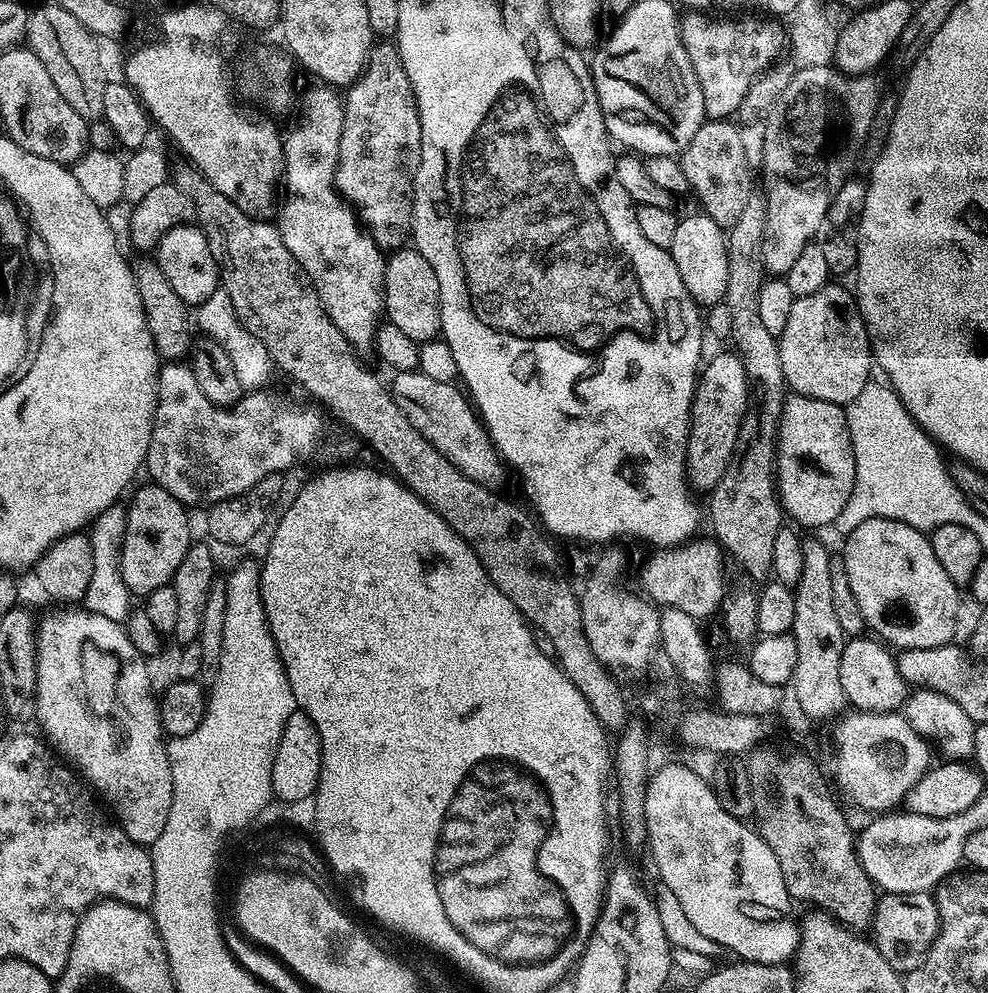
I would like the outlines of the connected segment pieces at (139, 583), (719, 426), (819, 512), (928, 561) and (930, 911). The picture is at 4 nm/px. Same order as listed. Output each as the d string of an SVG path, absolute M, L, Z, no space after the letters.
M153 482L133 491L132 504L127 505L125 540L121 548L120 569L129 593L133 597L149 596L154 590L171 584L186 550L194 543L192 528L188 525L189 509L178 498Z
M728 352L718 353L709 364L707 361L703 365L696 382L696 391L692 394L692 423L688 426L688 449L684 466L687 483L704 494L711 493L712 488L718 486L722 474L726 474L732 461L734 446L738 442L740 423L748 409L748 379L744 367L739 356Z
M792 394L785 399L780 415L780 428L776 431L774 475L783 511L787 515L789 512L797 520L797 525L805 524L808 528L820 528L823 524L835 525L838 514L842 514L842 506L846 506L854 490L854 450L844 414L845 409L841 405L822 402L818 398Z
M870 518L866 522L862 522L862 526L858 526L854 531L847 533L845 540L848 541L844 544L842 557L845 560L846 578L850 578L850 590L854 590L854 598L858 598L858 607L862 609L865 625L867 625L871 631L873 628L873 630L877 632L873 633L875 633L881 641L887 642L893 649L899 650L901 648L933 648L934 646L947 644L953 639L952 635L956 632L956 615L960 612L961 589L950 578L950 574L946 574L942 562L938 562L938 558L932 549L932 541L925 533L918 531L917 528L906 526L897 520Z
M884 892L877 899L870 936L886 962L901 974L917 967L940 928L940 911L935 895L926 892Z

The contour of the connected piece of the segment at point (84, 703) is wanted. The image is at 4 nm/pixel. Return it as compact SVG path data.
M60 610L64 612L52 612L49 616L39 618L35 625L34 633L36 636L36 714L35 719L40 720L40 724L44 727L43 735L46 737L47 743L97 793L108 799L107 807L114 813L115 819L118 821L125 834L135 842L151 846L158 838L158 834L162 834L162 829L166 826L166 818L170 818L170 802L172 801L172 763L168 760L168 749L166 747L166 733L162 725L160 725L160 705L157 697L152 696L152 680L148 677L149 661L134 648L134 643L125 632L123 623L106 618L100 612L90 612L87 610L79 610L80 612L72 612L76 610Z

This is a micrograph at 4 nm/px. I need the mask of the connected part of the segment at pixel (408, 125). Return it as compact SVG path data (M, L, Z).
M391 43L381 44L381 48L373 47L360 79L343 97L344 121L334 185L375 244L382 250L397 250L409 243L412 234L412 195L422 150L422 126L400 54Z

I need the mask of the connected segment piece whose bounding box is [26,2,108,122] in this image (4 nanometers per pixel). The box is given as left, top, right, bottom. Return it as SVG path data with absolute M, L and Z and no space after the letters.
M48 2L41 8L32 8L28 13L27 47L46 66L46 74L54 78L54 86L58 86L58 94L78 110L78 114L89 122L99 121L103 117L103 95L108 80L104 76L104 64L100 61L100 44L93 32L70 10Z

